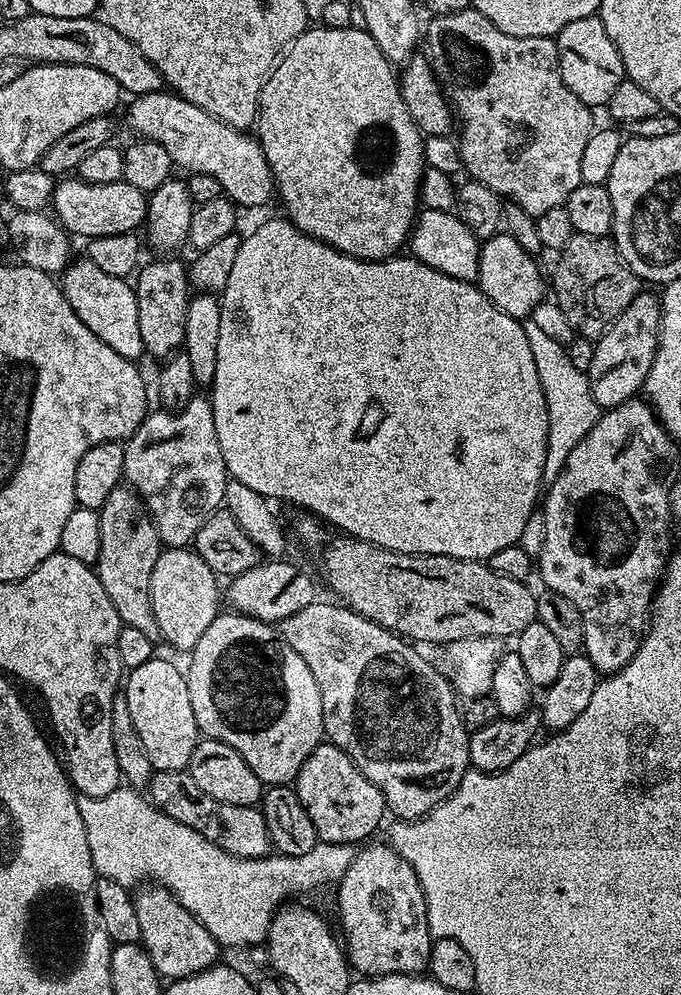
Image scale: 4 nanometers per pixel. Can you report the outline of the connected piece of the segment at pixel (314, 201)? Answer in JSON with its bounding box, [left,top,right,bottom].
[258,26,424,260]

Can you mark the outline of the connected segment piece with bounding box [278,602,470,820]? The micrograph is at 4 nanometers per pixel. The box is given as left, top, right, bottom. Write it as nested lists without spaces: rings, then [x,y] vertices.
[[[314,602],[306,606],[306,610],[298,610],[298,614],[290,614],[290,618],[279,621],[278,631],[281,638],[310,666],[310,674],[314,674],[314,682],[318,682],[318,690],[322,694],[322,718],[324,719],[324,734],[327,743],[334,745],[338,750],[342,750],[382,790],[384,803],[387,811],[396,815],[400,820],[419,820],[430,810],[434,810],[462,782],[462,778],[470,770],[470,761],[468,758],[468,738],[470,733],[464,728],[464,718],[461,705],[458,703],[458,697],[452,691],[452,683],[448,681],[447,675],[439,667],[435,668],[426,657],[420,652],[415,652],[413,645],[402,636],[397,636],[394,632],[386,631],[381,624],[375,624],[365,616],[360,616],[353,608],[345,606],[343,603],[320,604]]]

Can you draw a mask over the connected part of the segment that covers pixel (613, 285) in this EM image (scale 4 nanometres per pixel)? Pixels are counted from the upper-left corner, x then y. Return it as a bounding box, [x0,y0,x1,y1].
[550,234,642,338]

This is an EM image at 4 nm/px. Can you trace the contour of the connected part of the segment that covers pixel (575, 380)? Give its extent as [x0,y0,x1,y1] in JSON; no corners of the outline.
[523,318,602,482]

